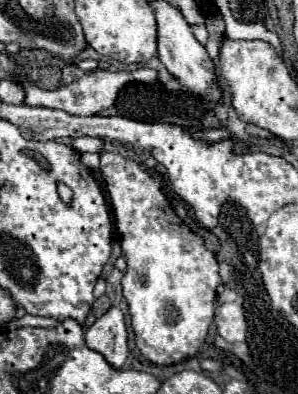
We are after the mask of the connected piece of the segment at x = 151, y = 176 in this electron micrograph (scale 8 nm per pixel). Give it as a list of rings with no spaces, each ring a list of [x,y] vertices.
[[[115,152],[101,154],[101,172],[109,198],[113,198],[115,226],[127,258],[121,286],[135,330],[135,344],[143,358],[153,364],[183,362],[195,356],[213,322],[215,290],[221,286],[215,254],[175,214],[163,194],[163,178],[157,172],[143,170],[135,160]]]

